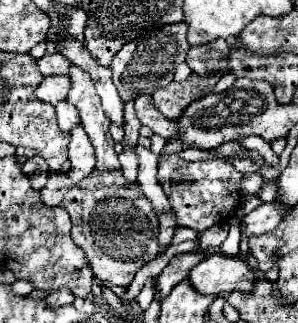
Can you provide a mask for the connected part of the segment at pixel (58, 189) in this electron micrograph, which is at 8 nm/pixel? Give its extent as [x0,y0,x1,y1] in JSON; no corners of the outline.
[41,66,159,286]

